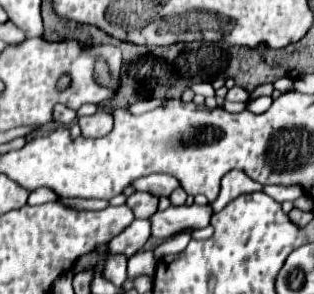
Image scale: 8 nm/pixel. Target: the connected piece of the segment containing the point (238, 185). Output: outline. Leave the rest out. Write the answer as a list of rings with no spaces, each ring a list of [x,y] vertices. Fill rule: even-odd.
[[[231,170],[223,176],[223,188],[221,188],[221,194],[219,198],[215,200],[210,206],[213,212],[221,211],[227,202],[231,202],[233,198],[237,198],[239,194],[245,194],[245,192],[255,192],[255,190],[261,190],[263,186],[255,180],[251,180],[249,176],[245,176],[241,170]]]

